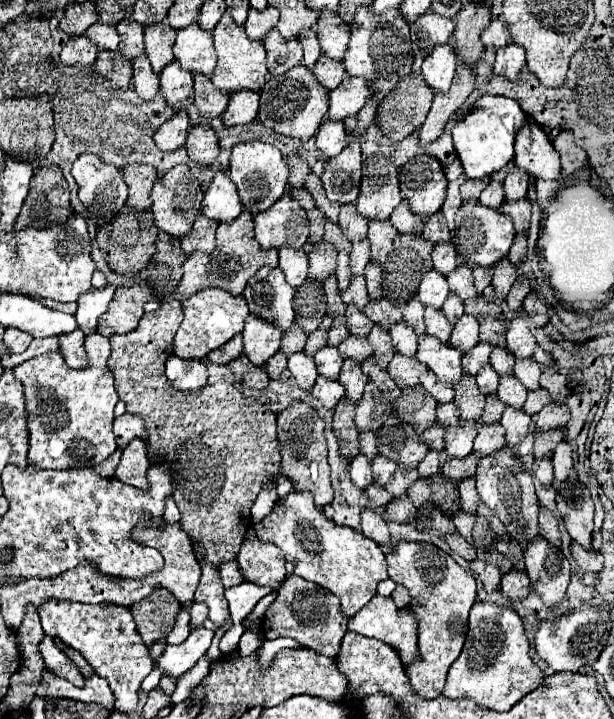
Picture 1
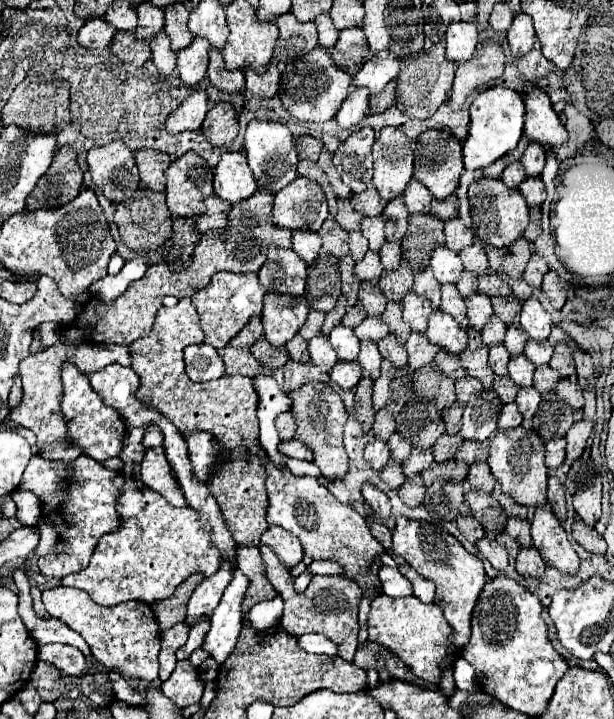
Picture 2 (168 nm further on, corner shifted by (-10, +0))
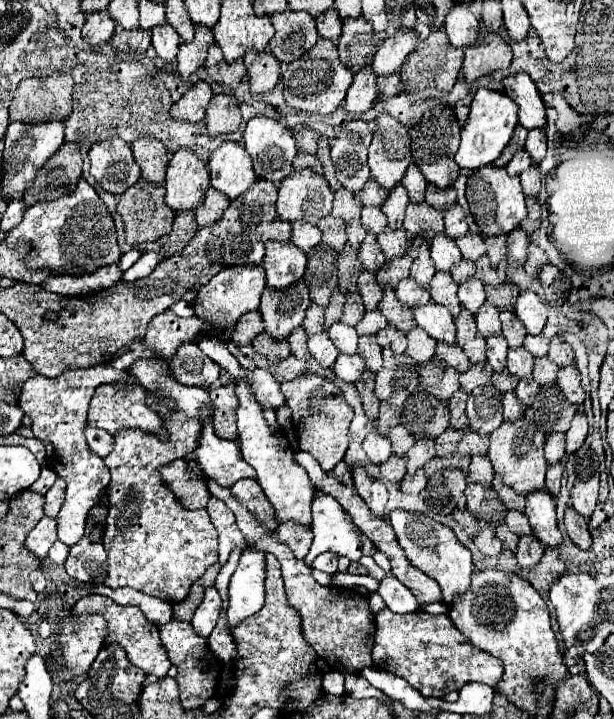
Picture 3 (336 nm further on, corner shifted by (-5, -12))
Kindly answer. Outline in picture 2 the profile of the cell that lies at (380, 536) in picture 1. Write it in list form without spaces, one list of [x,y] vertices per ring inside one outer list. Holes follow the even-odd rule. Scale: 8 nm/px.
[[[363,484],[363,498],[365,498],[365,504],[369,504],[371,512],[381,522],[389,520],[389,516],[391,516],[391,502],[389,502],[385,492],[381,492],[379,488],[375,488],[371,484]]]

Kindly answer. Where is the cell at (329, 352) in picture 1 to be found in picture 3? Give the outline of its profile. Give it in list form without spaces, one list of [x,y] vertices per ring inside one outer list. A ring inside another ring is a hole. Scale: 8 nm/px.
[[[336,322],[330,326],[328,334],[340,352],[344,352],[344,354],[356,354],[358,352],[358,334],[348,324]]]

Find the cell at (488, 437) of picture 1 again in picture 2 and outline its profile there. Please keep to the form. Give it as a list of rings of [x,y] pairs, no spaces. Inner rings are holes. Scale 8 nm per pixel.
[[[511,402],[511,404],[503,406],[499,420],[497,420],[497,426],[499,426],[499,430],[511,430],[511,428],[517,428],[521,422],[523,422],[523,418],[517,410],[517,404]]]

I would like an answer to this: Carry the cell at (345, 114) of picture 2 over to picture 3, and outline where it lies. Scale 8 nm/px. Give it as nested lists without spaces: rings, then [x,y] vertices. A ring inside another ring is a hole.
[[[370,66],[356,72],[354,82],[348,88],[348,94],[344,100],[344,108],[350,116],[360,116],[372,106],[372,102],[376,98],[376,78],[378,76],[374,76],[374,72],[370,72]]]

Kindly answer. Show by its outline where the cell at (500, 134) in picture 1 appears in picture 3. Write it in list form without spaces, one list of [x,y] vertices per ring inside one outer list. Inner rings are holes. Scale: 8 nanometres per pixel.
[[[478,88],[478,92],[474,94],[474,100],[470,104],[468,120],[462,128],[460,148],[456,152],[458,166],[474,170],[484,164],[492,164],[500,156],[500,152],[506,148],[506,144],[510,142],[516,124],[518,124],[518,108],[506,94],[494,92],[488,88]]]

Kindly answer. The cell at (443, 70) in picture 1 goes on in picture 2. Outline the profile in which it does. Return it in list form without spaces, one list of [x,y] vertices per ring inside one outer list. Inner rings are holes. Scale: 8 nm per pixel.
[[[465,22],[451,24],[445,34],[447,60],[451,60],[455,64],[463,64],[463,62],[471,60],[475,46],[477,46],[477,38],[479,38],[479,32],[477,32],[475,24],[465,24]]]

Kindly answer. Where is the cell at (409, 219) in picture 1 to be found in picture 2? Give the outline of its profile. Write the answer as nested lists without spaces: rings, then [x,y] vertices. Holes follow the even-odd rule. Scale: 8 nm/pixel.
[[[411,180],[407,184],[407,190],[403,192],[403,200],[405,200],[405,206],[407,206],[407,212],[413,214],[413,212],[423,212],[423,214],[429,214],[431,210],[431,196],[427,192],[427,188],[419,182],[419,180]]]

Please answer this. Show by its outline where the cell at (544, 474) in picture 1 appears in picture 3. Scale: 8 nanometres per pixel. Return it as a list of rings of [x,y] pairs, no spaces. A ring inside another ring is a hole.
[[[554,432],[546,438],[546,446],[544,446],[544,452],[546,452],[546,460],[548,464],[554,464],[558,462],[564,452],[566,452],[566,434],[562,432]]]

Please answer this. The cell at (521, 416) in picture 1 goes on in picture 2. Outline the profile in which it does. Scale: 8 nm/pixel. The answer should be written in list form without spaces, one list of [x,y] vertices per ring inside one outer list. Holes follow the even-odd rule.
[[[521,388],[519,390],[515,404],[519,406],[519,412],[521,412],[521,416],[523,416],[525,422],[533,420],[539,402],[541,402],[541,396],[539,396],[539,392],[535,388]]]

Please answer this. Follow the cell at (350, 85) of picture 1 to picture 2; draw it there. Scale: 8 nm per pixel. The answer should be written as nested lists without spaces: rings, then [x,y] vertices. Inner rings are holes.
[[[379,52],[371,56],[363,68],[353,76],[353,88],[367,88],[369,96],[379,94],[399,74],[399,60],[393,52]]]

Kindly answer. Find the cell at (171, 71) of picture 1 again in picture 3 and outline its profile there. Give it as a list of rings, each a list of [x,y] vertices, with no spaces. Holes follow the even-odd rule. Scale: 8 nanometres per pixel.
[[[196,28],[192,42],[182,42],[178,50],[178,74],[188,80],[198,66],[204,64],[208,46],[214,42],[214,34],[210,28]]]

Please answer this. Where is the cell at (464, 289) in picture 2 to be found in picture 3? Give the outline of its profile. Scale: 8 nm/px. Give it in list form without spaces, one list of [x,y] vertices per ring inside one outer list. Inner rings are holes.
[[[460,260],[454,268],[452,268],[452,278],[454,278],[454,282],[458,282],[458,284],[462,284],[462,282],[466,282],[472,274],[474,274],[474,262],[470,262],[470,260]]]

